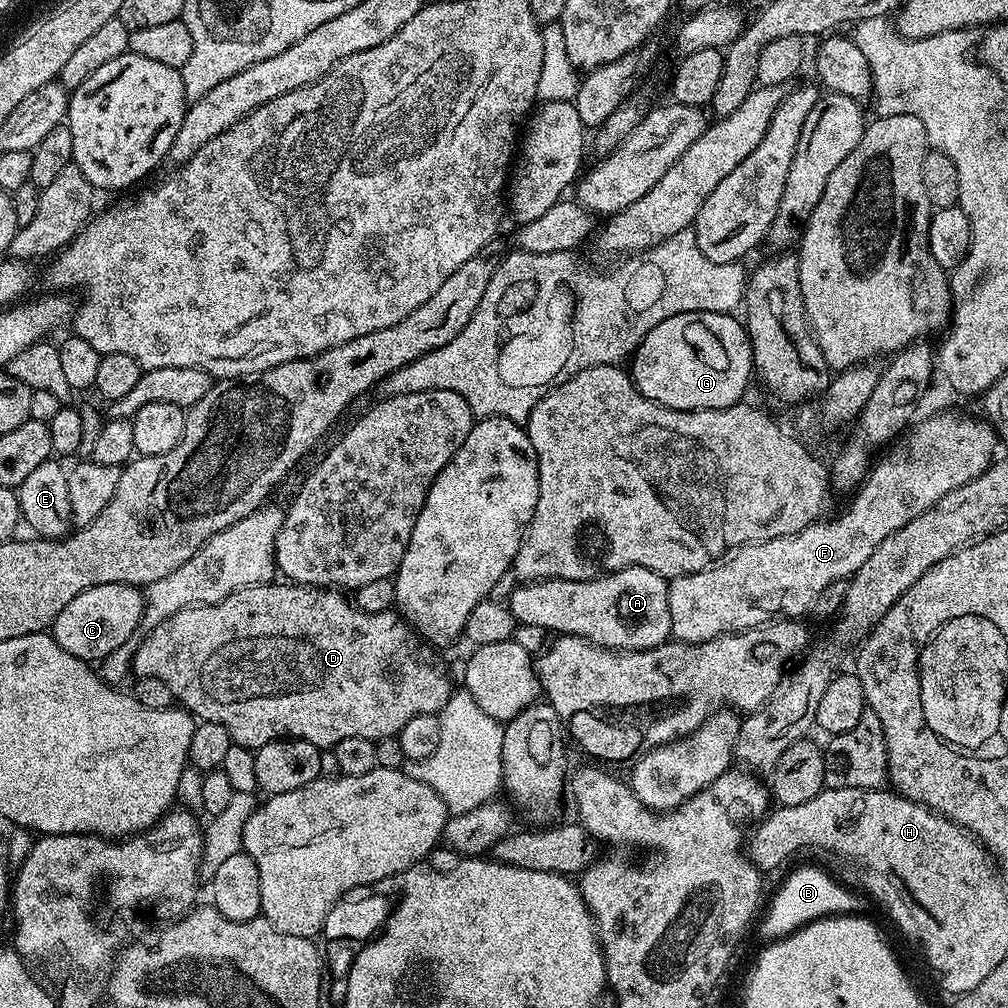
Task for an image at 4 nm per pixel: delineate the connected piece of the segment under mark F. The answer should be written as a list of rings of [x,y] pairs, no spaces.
[[[940,412],[922,421],[916,432],[907,433],[909,436],[905,444],[897,443],[891,449],[893,452],[869,471],[868,479],[851,497],[852,505],[837,520],[821,518],[793,536],[745,544],[711,568],[689,576],[675,577],[668,586],[672,636],[685,644],[700,644],[703,640],[744,632],[748,628],[762,628],[781,618],[800,618],[803,612],[811,613],[818,594],[822,594],[830,582],[851,578],[860,569],[862,562],[866,562],[866,558],[870,558],[870,554],[874,554],[874,550],[878,550],[878,546],[882,546],[890,534],[902,530],[906,522],[930,510],[930,506],[934,506],[938,498],[950,494],[950,490],[966,486],[966,482],[978,478],[992,467],[998,449],[996,429],[987,419],[979,419],[971,420],[968,416],[951,416],[948,412]]]

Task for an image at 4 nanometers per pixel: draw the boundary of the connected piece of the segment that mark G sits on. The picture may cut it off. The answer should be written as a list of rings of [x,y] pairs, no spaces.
[[[683,312],[658,322],[630,357],[630,375],[637,390],[662,406],[683,412],[741,403],[754,365],[747,327],[736,318],[731,312]]]

